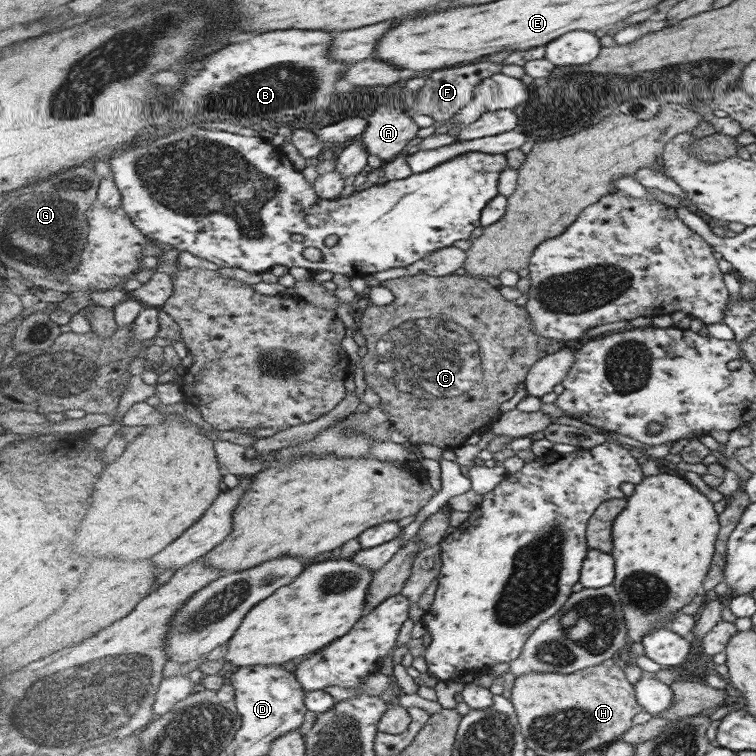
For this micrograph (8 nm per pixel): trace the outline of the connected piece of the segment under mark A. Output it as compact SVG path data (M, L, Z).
M385 106L367 119L367 130L358 140L366 146L369 154L378 156L383 165L417 141L415 136L419 126L403 110Z

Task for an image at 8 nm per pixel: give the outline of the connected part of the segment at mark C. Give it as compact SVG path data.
M455 272L444 277L429 276L426 274L406 276L386 280L380 285L385 286L394 295L394 300L387 306L374 306L372 304L364 311L361 331L367 339L367 346L371 348L362 358L361 366L363 380L366 387L373 390L374 395L381 396L381 410L389 416L392 424L397 425L400 433L410 439L416 446L424 444L439 445L443 450L453 450L455 447L464 445L471 434L478 433L482 427L492 425L502 415L501 404L511 400L517 394L517 386L525 384L532 366L545 356L560 351L561 341L538 335L532 328L532 320L527 308L519 306L513 300L505 300L496 282L477 279L473 275Z

